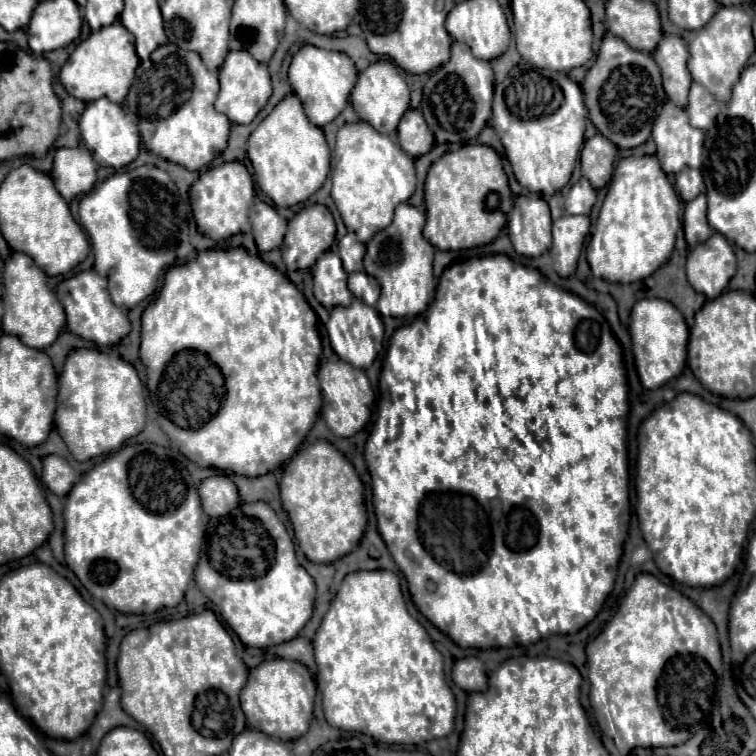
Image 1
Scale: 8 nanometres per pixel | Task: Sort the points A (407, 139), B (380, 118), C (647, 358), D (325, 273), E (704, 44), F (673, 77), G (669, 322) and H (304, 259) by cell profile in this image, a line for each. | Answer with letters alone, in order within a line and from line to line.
A
B
C G
D
E
F
H

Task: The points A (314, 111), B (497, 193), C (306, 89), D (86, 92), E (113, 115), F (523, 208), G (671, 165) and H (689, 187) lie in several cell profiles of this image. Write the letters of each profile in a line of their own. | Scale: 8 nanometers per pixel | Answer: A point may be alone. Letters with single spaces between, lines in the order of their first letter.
A C
B
D
E
F
G
H

